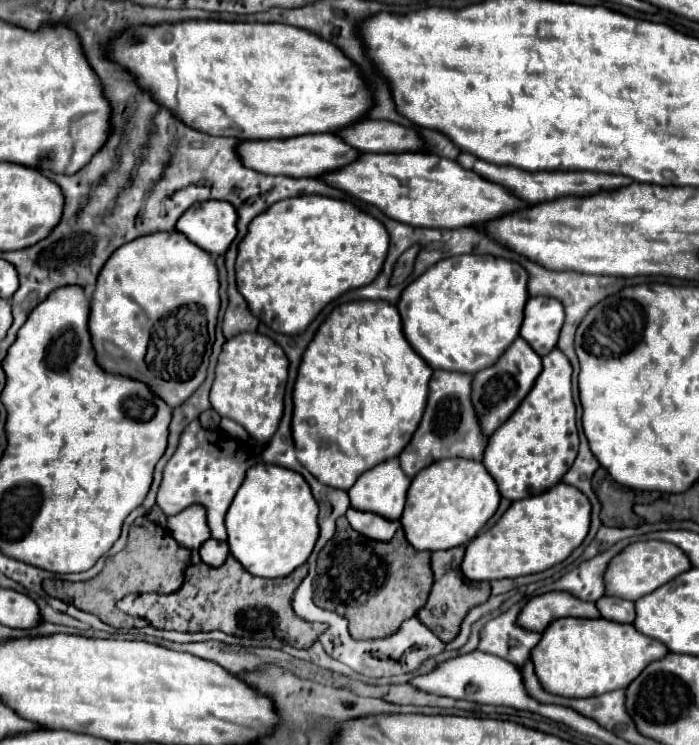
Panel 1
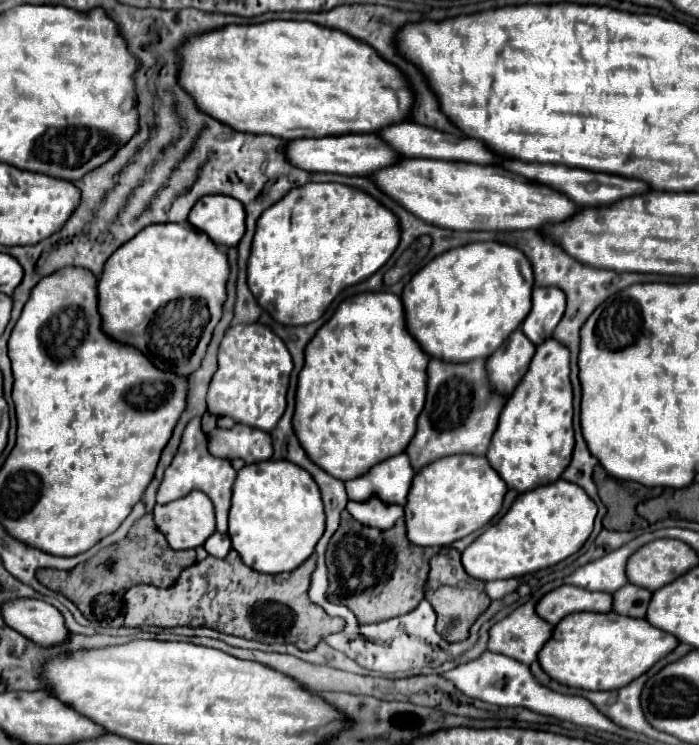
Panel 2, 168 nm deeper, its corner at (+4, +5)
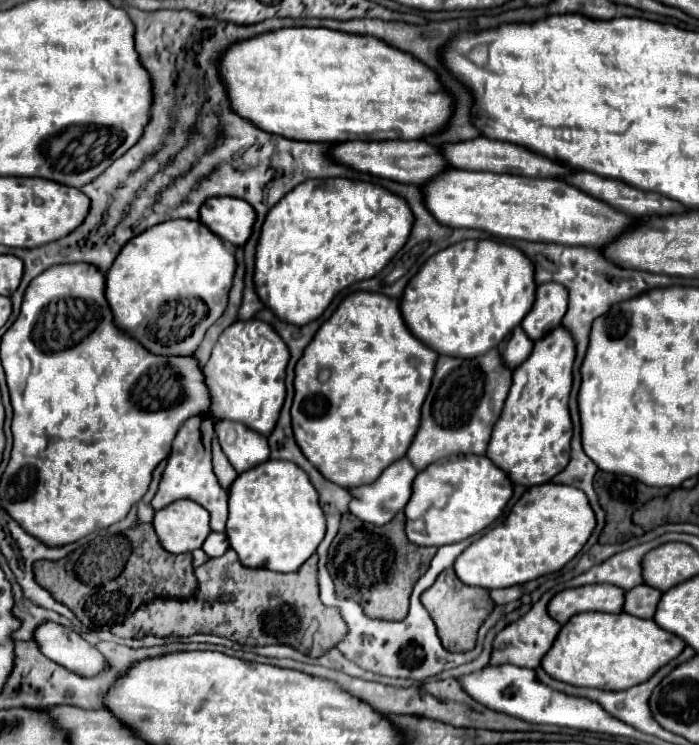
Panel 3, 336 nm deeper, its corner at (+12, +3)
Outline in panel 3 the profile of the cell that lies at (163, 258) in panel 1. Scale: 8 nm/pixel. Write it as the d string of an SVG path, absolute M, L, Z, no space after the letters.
M174 219L146 229L124 245L106 275L106 295L114 311L116 325L138 339L148 351L156 355L192 355L208 327L224 313L234 271L234 253L226 249L218 235L200 221Z

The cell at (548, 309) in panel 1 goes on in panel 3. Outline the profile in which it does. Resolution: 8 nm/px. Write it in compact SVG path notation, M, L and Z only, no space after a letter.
M542 283L536 291L536 303L524 317L522 327L532 341L542 339L548 331L560 327L568 307L568 289L560 283Z

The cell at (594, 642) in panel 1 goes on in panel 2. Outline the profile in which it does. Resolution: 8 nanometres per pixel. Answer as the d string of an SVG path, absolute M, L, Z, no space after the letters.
M572 613L552 629L550 641L538 653L540 667L554 681L576 689L620 689L658 659L668 655L678 639L666 631L652 627L646 619L630 619L610 613Z

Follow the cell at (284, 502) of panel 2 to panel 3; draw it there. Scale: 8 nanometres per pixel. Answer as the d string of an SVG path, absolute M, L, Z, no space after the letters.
M264 461L236 477L236 481L230 485L228 495L228 523L226 523L226 535L230 539L230 547L238 553L242 565L254 567L254 569L270 569L280 573L292 573L302 567L302 563L316 553L316 547L324 539L326 533L326 519L318 505L318 491L312 487L308 475L300 471L294 463L288 461Z

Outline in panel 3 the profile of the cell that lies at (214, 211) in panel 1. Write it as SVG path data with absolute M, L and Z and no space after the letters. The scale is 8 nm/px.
M212 197L202 205L200 221L224 241L242 247L252 235L256 211L252 211L250 203L244 203L244 199Z

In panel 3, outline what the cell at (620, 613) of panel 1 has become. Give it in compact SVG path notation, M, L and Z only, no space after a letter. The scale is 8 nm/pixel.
M638 585L630 591L626 591L624 611L630 615L636 615L640 619L652 619L660 597L662 597L662 591L650 587L650 585Z

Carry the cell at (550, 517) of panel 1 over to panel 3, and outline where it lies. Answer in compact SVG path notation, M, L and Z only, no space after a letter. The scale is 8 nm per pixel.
M558 483L536 485L520 497L502 525L490 529L482 539L476 539L456 559L454 571L462 583L484 589L522 585L560 571L584 547L594 527L596 517L584 491Z

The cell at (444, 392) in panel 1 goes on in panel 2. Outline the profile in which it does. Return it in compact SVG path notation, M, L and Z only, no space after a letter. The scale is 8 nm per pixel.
M430 359L428 365L428 395L426 395L426 405L418 417L418 429L416 435L412 437L406 455L410 457L412 469L420 471L424 465L446 457L446 455L454 455L454 453L470 453L470 455L486 455L488 445L490 445L490 437L496 431L498 425L498 415L506 403L504 397L496 397L488 385L486 385L486 369L484 369L486 361L468 361L468 363L460 363L460 365L452 365L446 361L436 361Z

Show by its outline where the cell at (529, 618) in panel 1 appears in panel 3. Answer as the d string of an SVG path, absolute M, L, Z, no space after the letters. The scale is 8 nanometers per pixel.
M608 583L584 585L556 593L548 605L548 611L550 617L554 617L558 623L564 625L570 617L584 611L604 611L604 613L622 611L624 595L626 595L624 589Z

